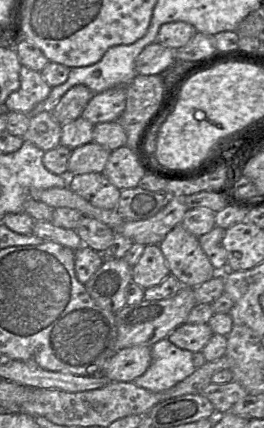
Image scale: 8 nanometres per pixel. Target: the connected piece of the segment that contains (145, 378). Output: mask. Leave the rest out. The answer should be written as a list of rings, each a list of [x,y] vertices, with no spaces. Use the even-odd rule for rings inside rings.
[[[168,338],[151,347],[151,364],[134,384],[151,392],[162,392],[172,388],[196,371],[193,353],[178,348]]]

